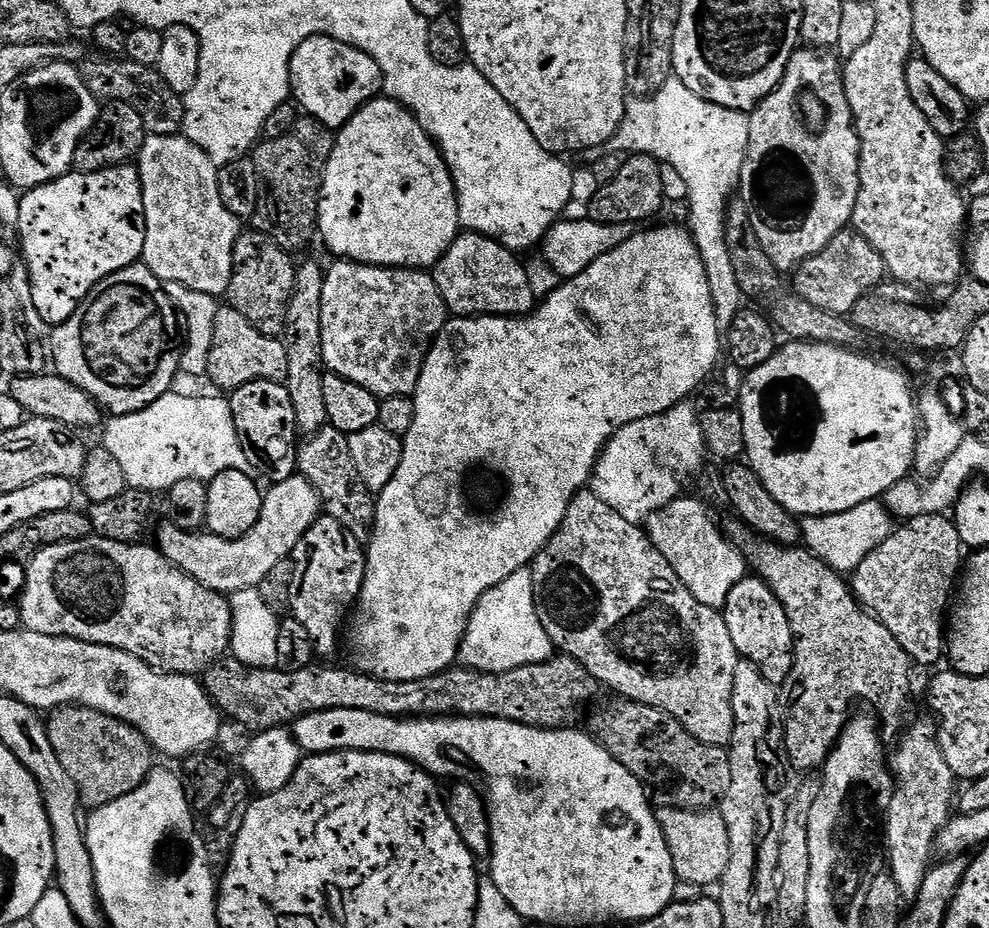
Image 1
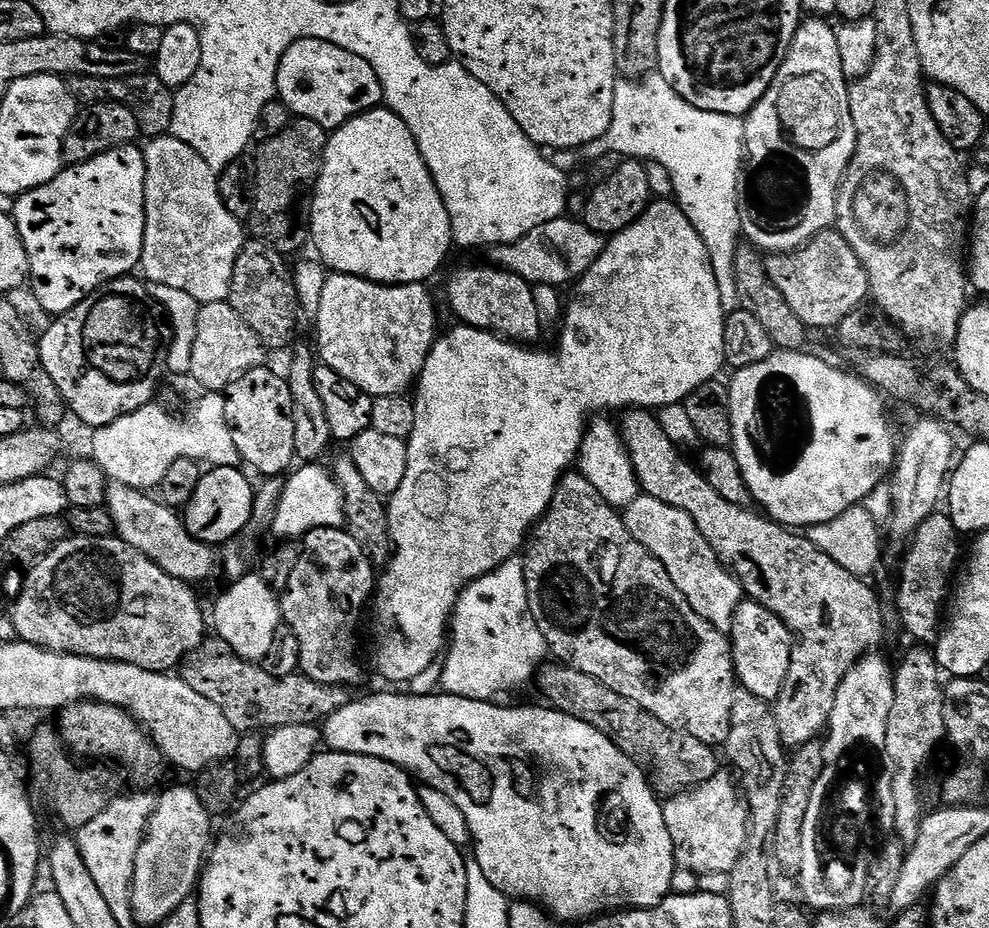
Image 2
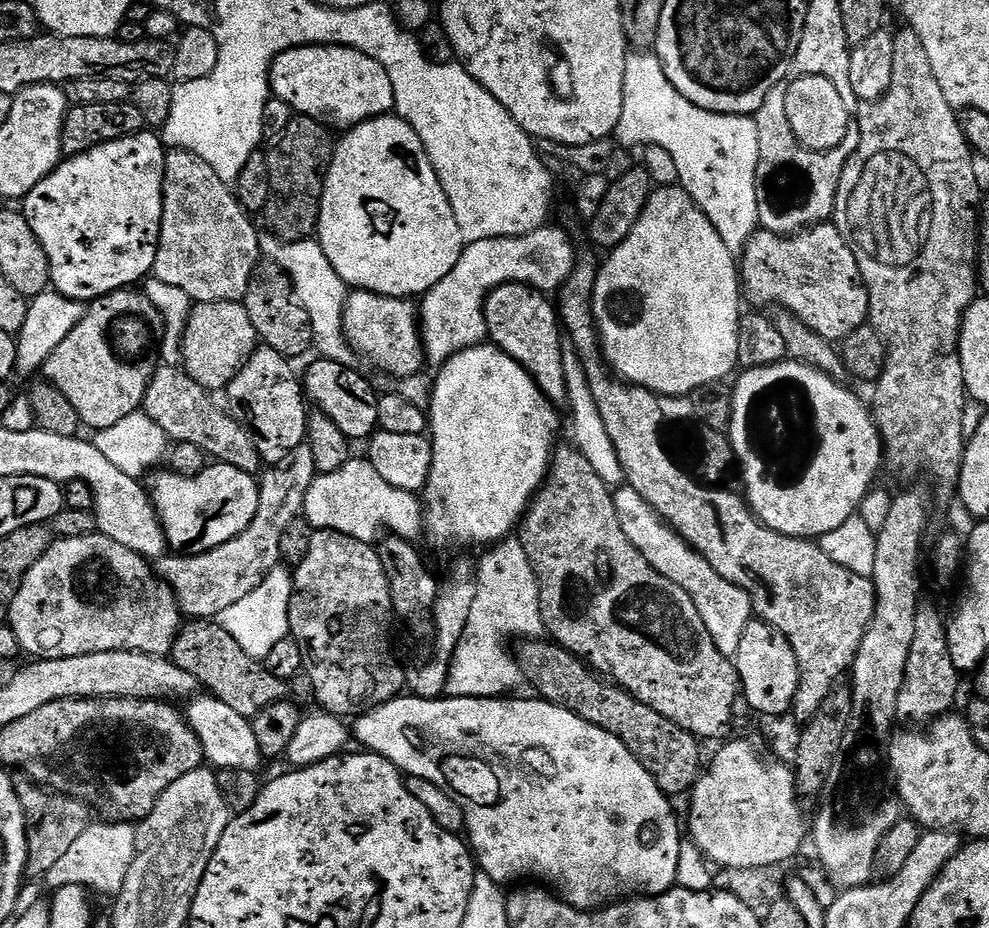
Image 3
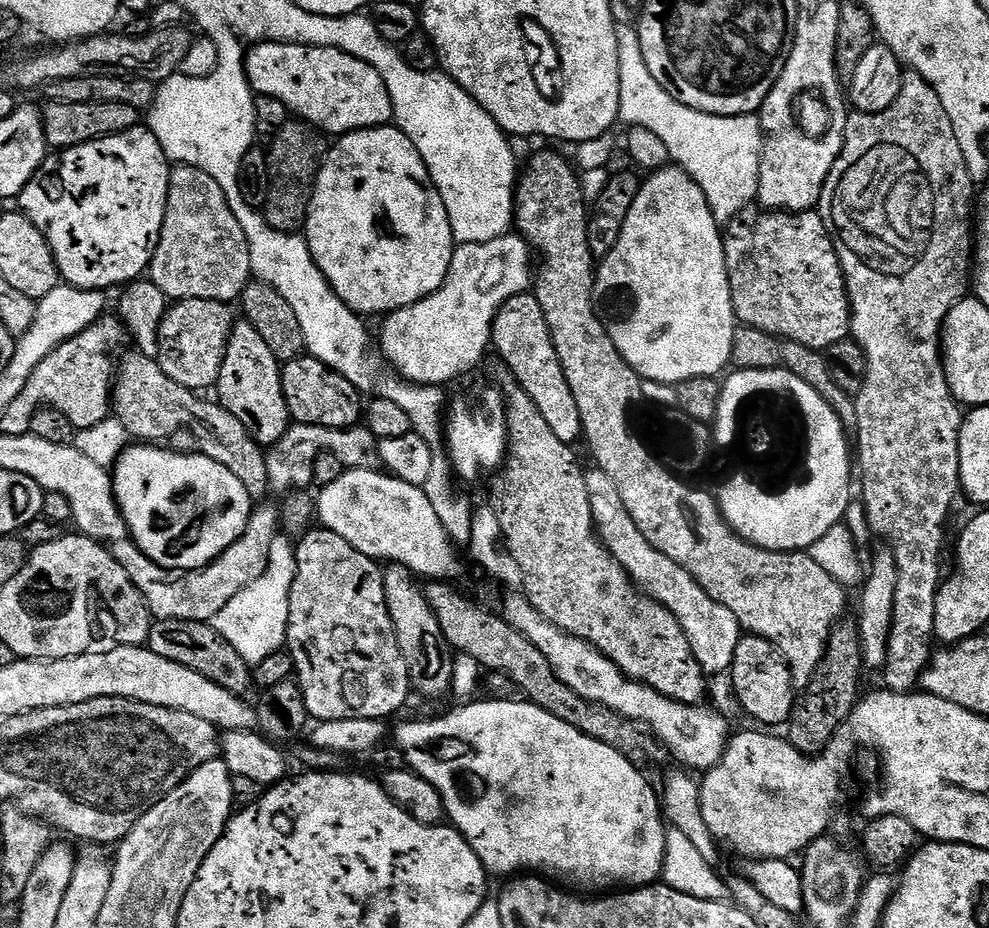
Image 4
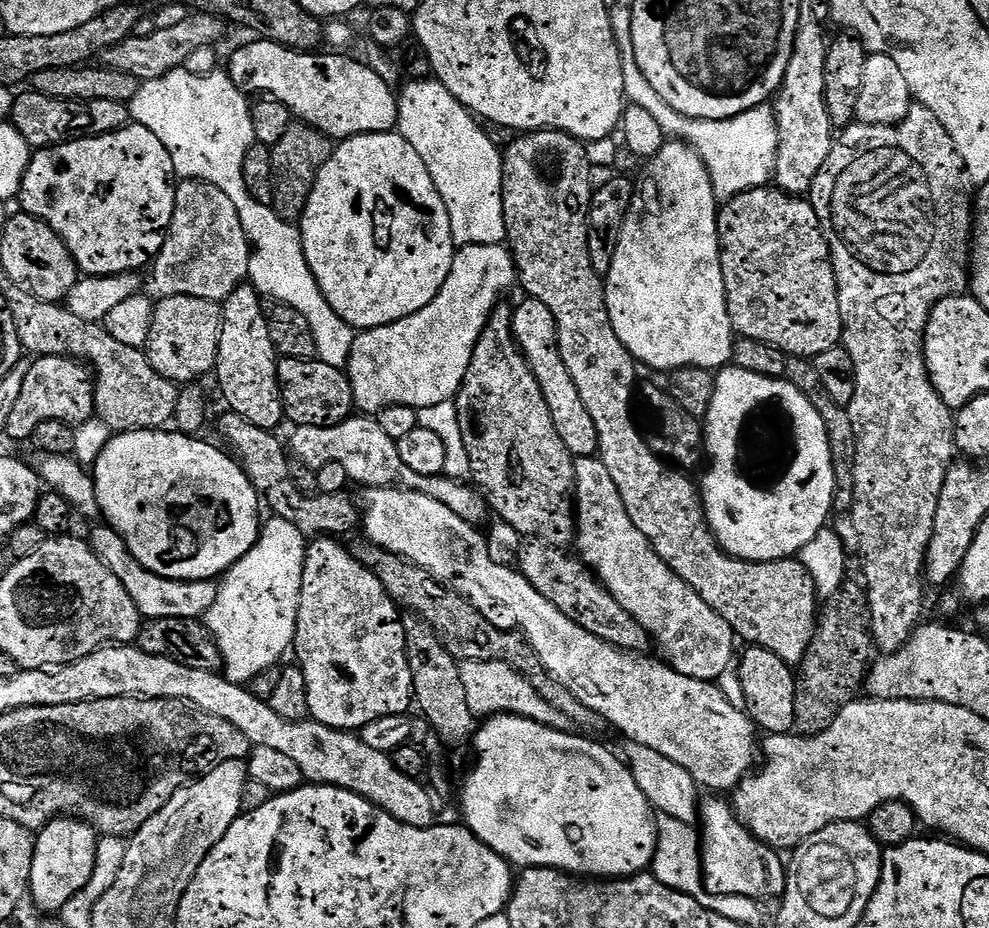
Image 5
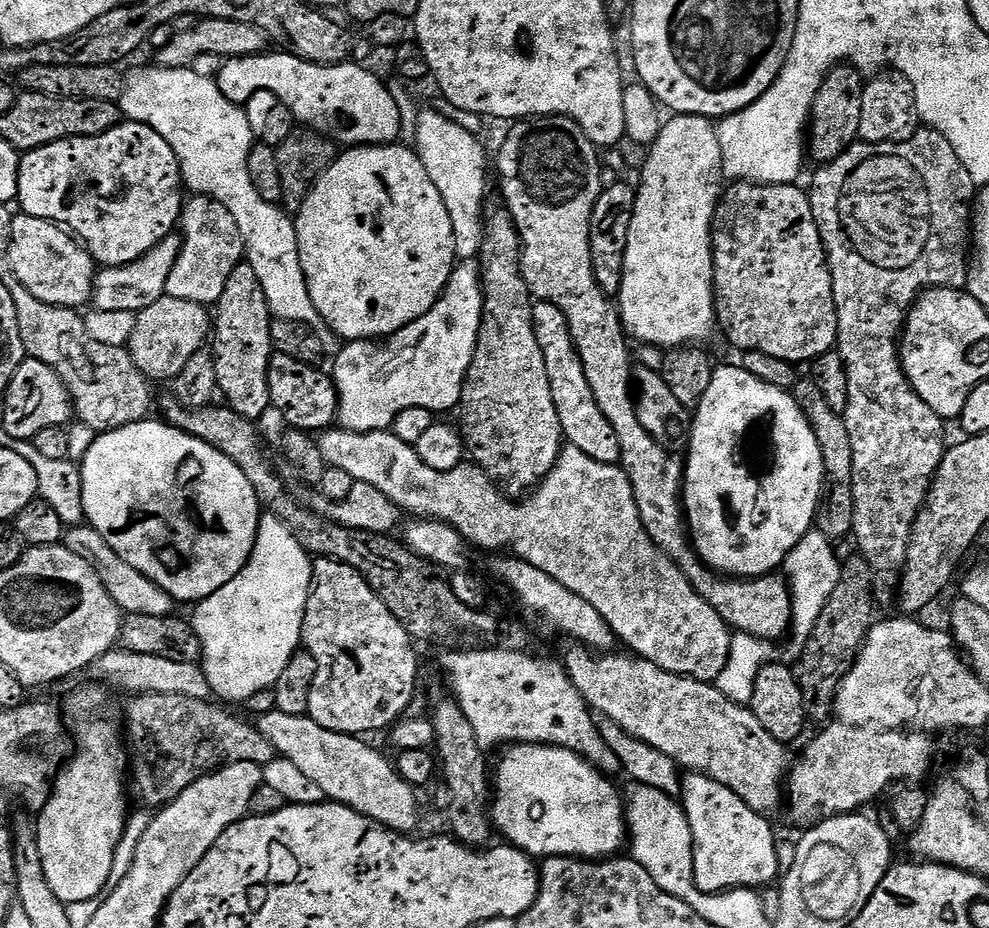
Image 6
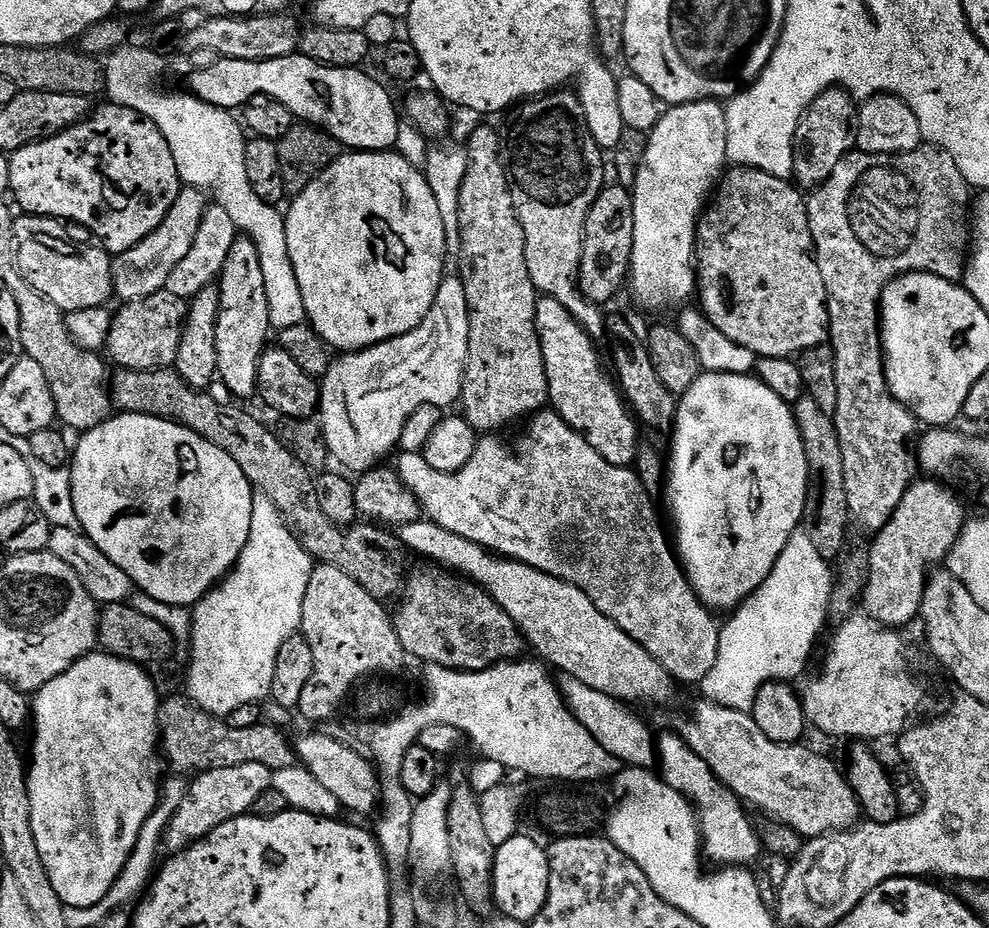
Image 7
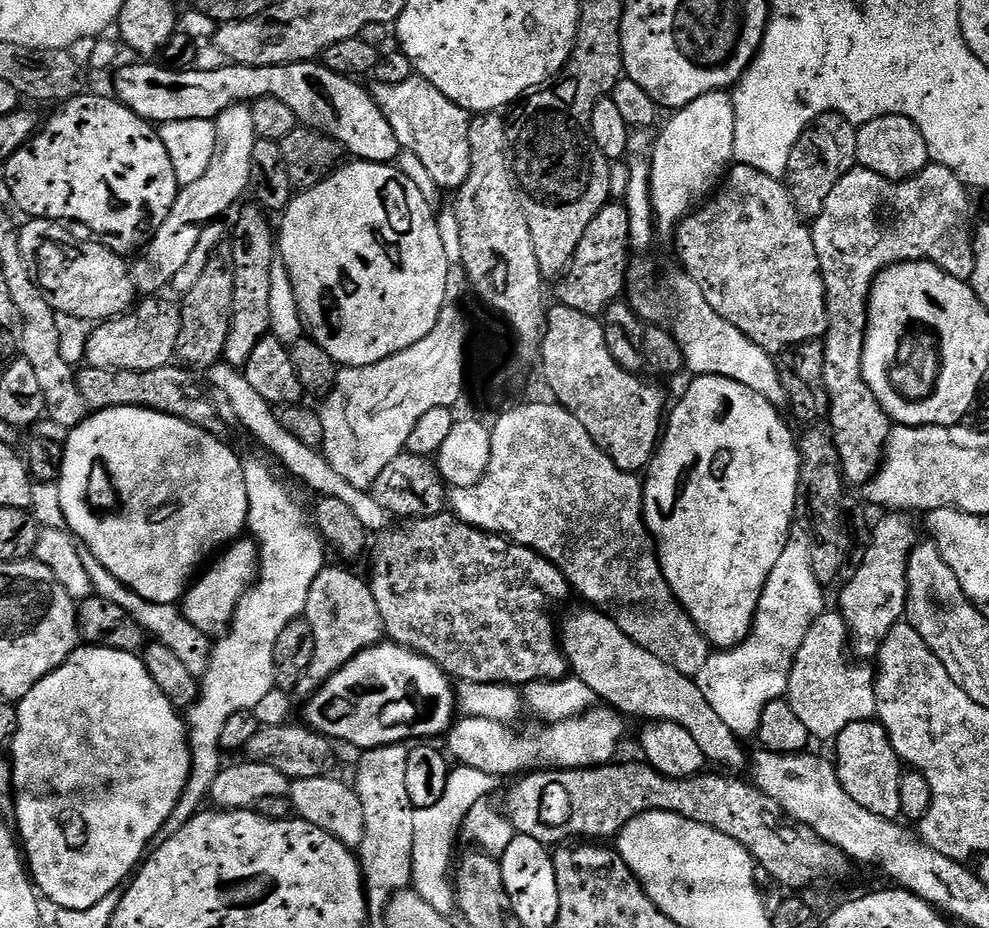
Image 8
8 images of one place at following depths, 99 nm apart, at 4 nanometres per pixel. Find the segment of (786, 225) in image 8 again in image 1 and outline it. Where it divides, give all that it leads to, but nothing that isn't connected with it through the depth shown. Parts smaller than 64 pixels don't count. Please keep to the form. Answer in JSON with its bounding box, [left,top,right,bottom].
[795,230,886,316]

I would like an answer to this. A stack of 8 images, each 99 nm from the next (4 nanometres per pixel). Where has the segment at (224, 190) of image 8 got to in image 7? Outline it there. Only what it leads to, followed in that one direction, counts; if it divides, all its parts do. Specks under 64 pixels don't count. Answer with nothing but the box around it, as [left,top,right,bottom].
[112,187,209,304]

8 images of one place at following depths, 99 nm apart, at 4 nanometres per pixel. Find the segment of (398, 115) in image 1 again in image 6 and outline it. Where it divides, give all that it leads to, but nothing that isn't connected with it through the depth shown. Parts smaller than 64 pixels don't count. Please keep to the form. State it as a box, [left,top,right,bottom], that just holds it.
[294,143,458,341]

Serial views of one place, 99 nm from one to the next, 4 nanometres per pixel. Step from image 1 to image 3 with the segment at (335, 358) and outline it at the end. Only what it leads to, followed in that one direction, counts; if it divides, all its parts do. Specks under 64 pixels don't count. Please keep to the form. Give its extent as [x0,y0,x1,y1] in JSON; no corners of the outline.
[344,290,426,376]

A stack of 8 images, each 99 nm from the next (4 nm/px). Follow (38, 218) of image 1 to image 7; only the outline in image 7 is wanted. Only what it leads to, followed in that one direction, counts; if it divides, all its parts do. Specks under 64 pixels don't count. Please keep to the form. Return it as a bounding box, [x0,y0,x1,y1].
[8,102,182,254]

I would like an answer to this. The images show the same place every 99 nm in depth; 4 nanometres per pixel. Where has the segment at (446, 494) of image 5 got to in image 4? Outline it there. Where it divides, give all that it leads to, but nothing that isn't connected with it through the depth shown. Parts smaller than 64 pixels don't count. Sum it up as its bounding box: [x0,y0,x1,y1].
[267,423,380,494]

